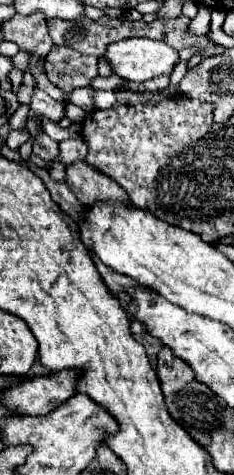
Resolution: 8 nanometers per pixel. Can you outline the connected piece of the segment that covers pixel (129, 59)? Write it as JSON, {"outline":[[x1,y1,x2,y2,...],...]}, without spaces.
{"outline":[[127,38,127,40,119,40,119,42,109,44,105,54,103,54,103,60,111,66,113,74,121,76,127,82,143,84,143,82,147,82,147,80,151,80,155,76,171,74,175,62,179,60,179,54,171,46,167,46,165,42,159,42,159,40,151,40,151,38]]}

